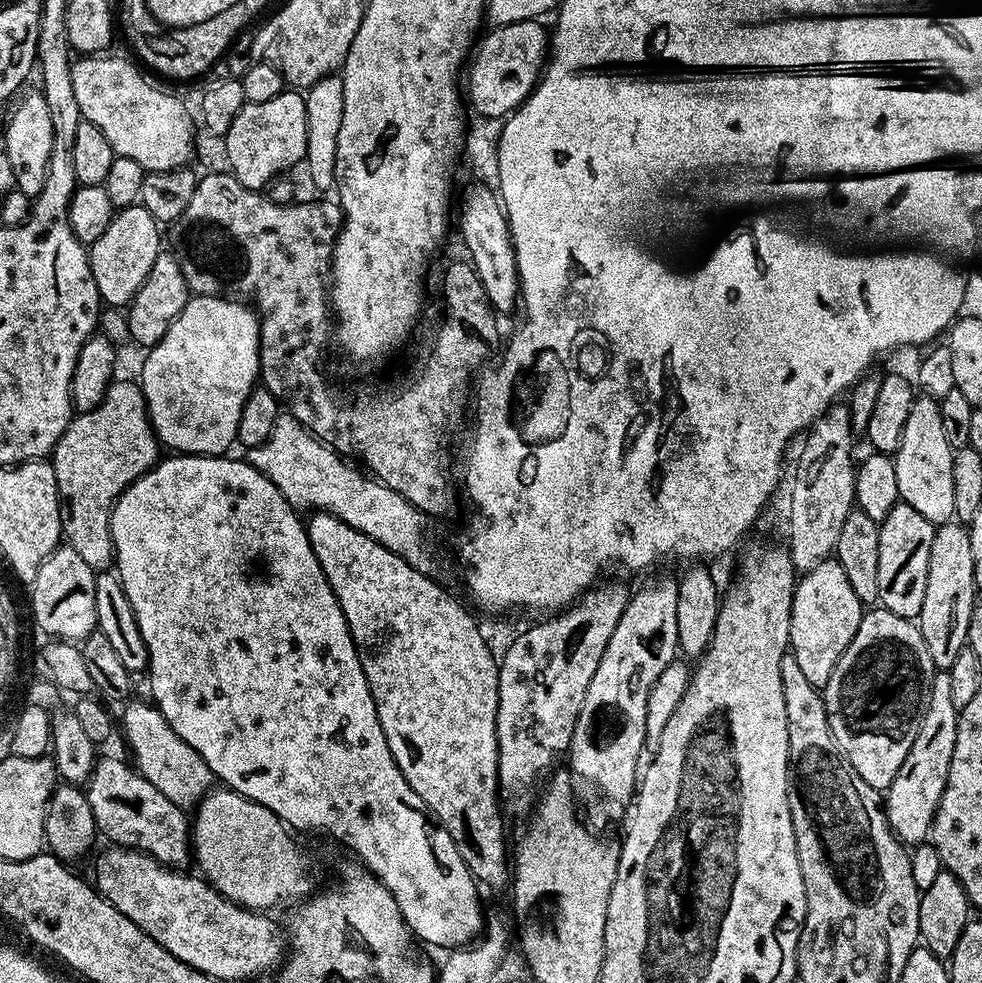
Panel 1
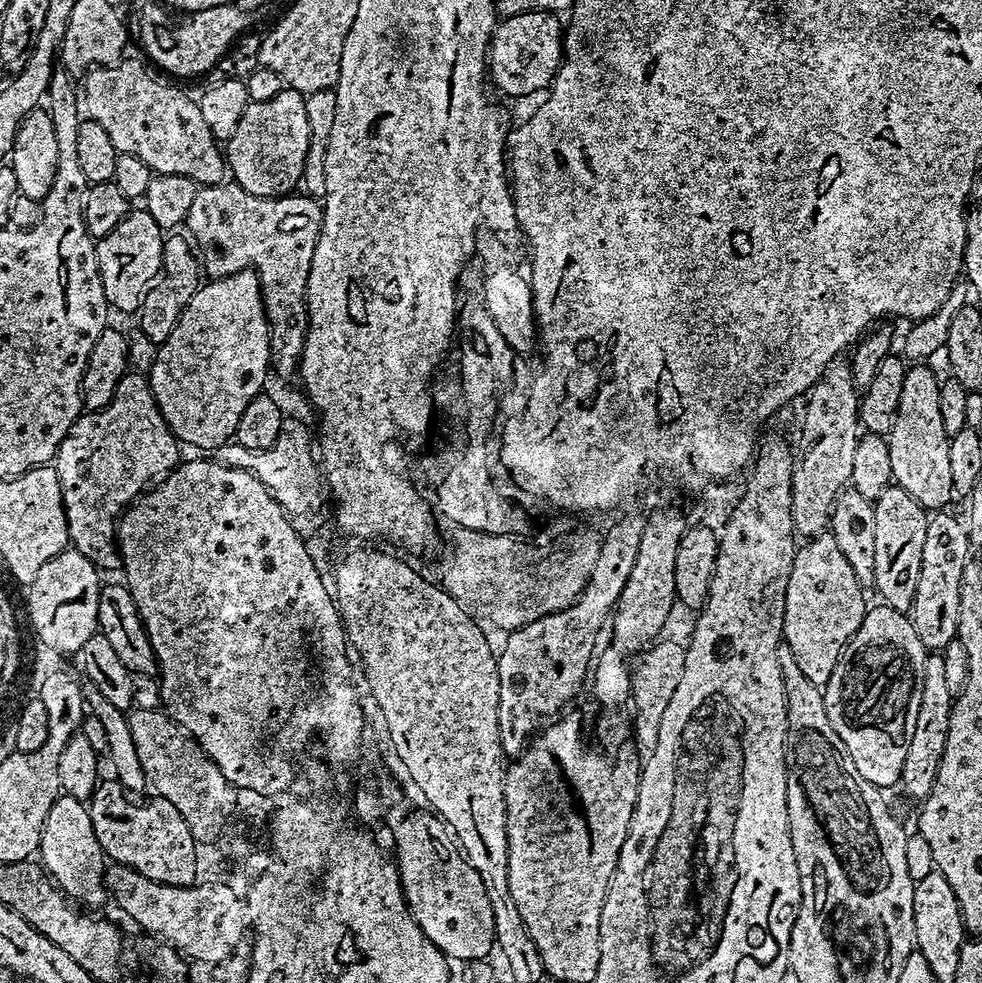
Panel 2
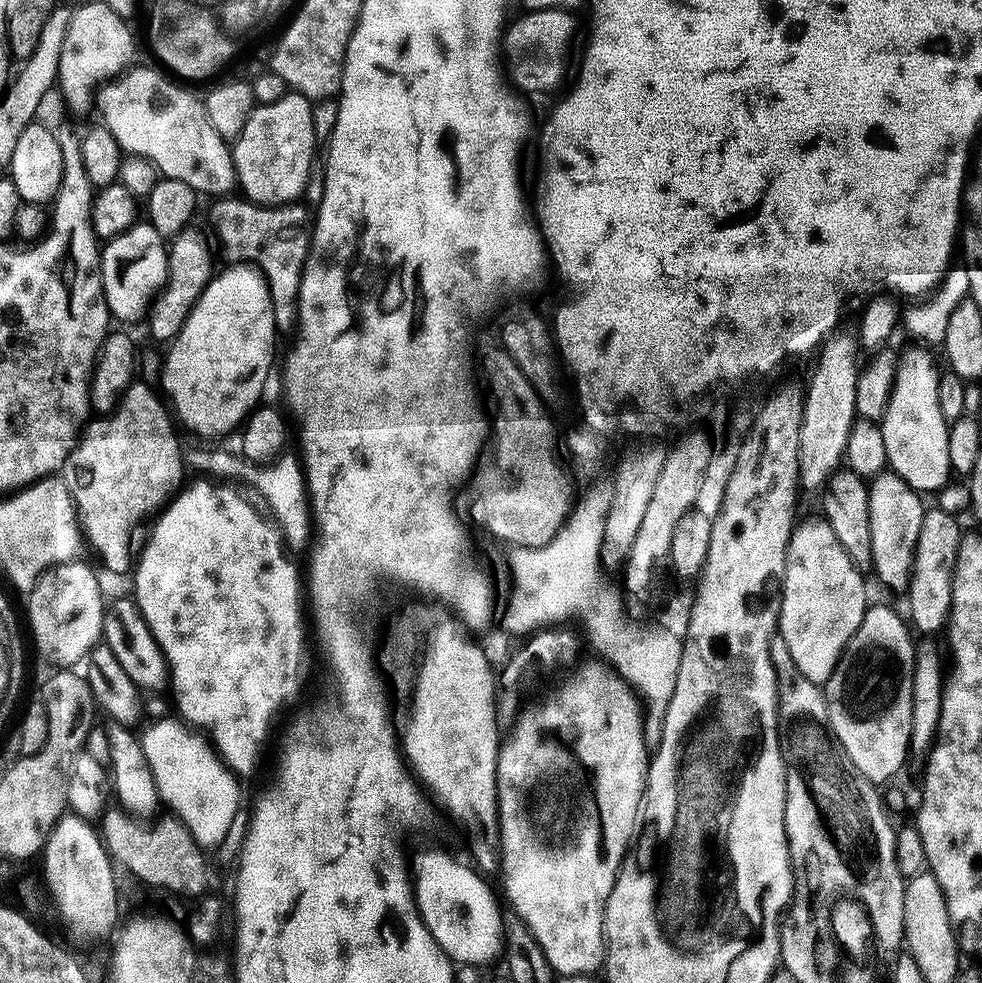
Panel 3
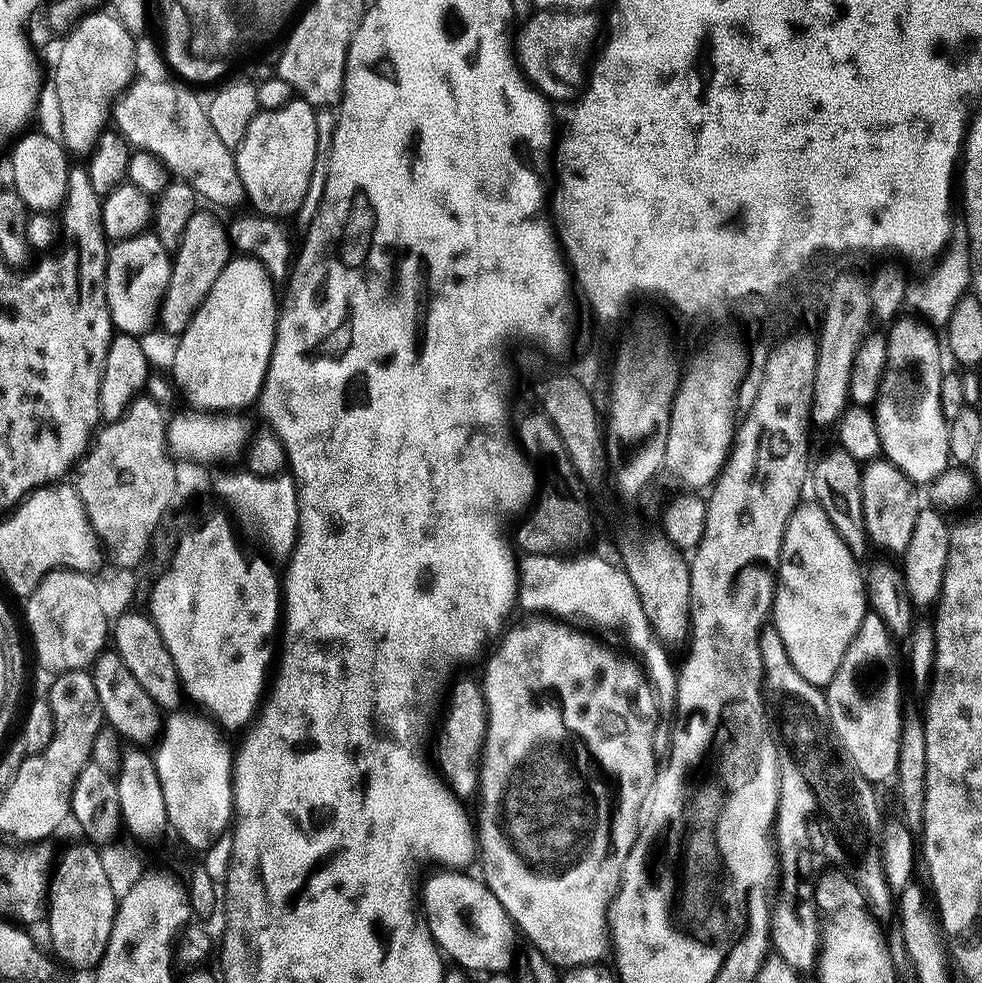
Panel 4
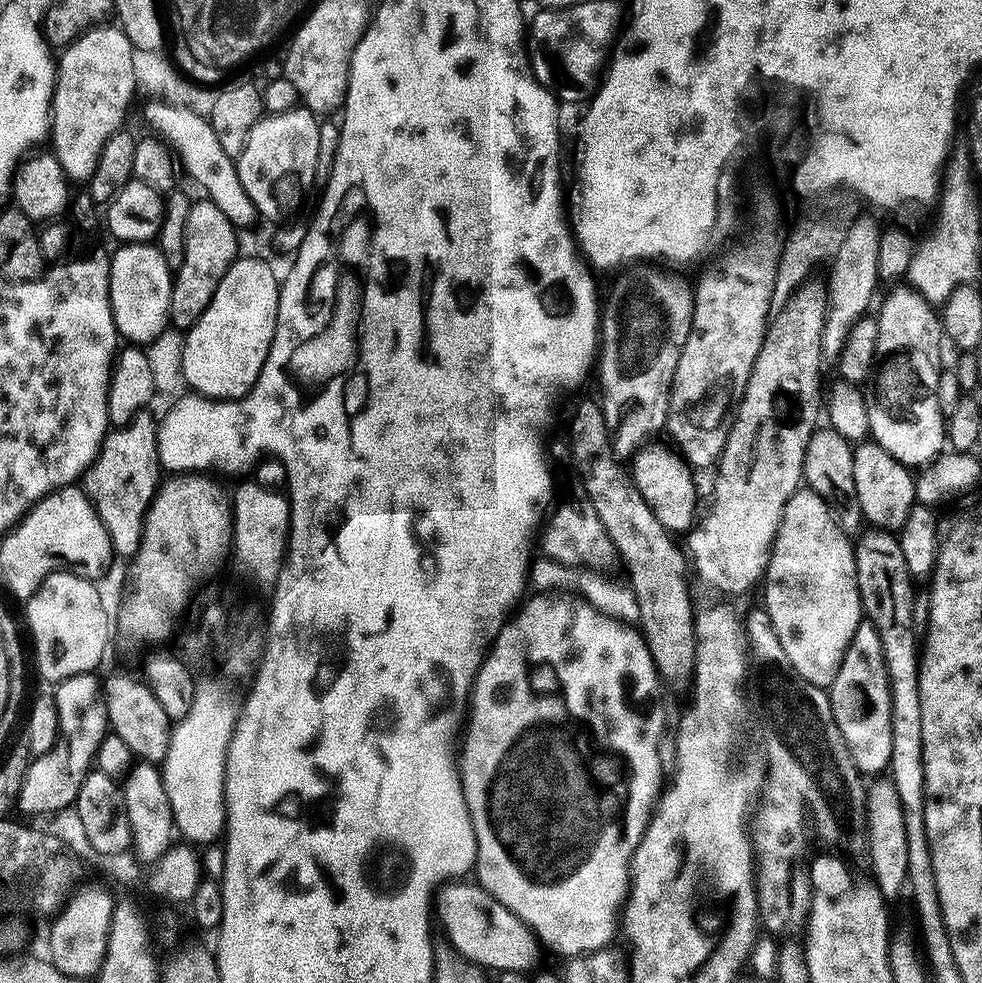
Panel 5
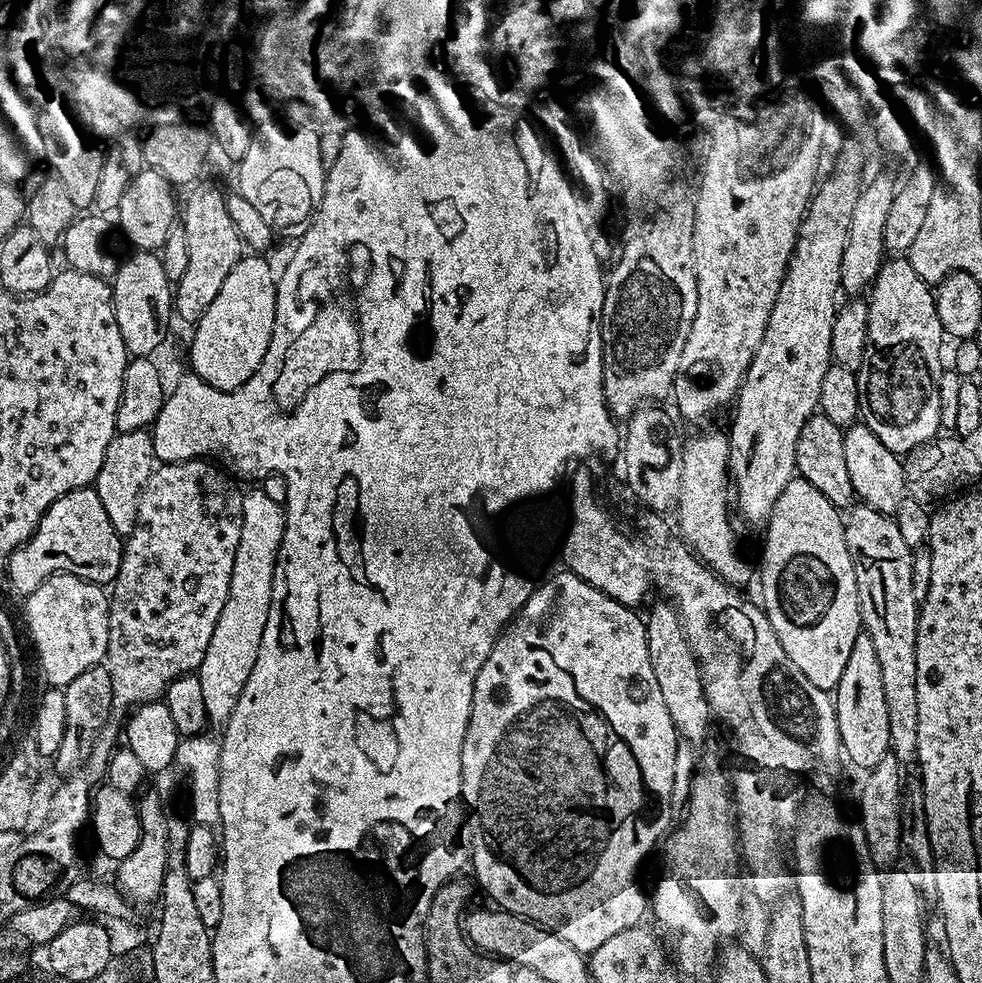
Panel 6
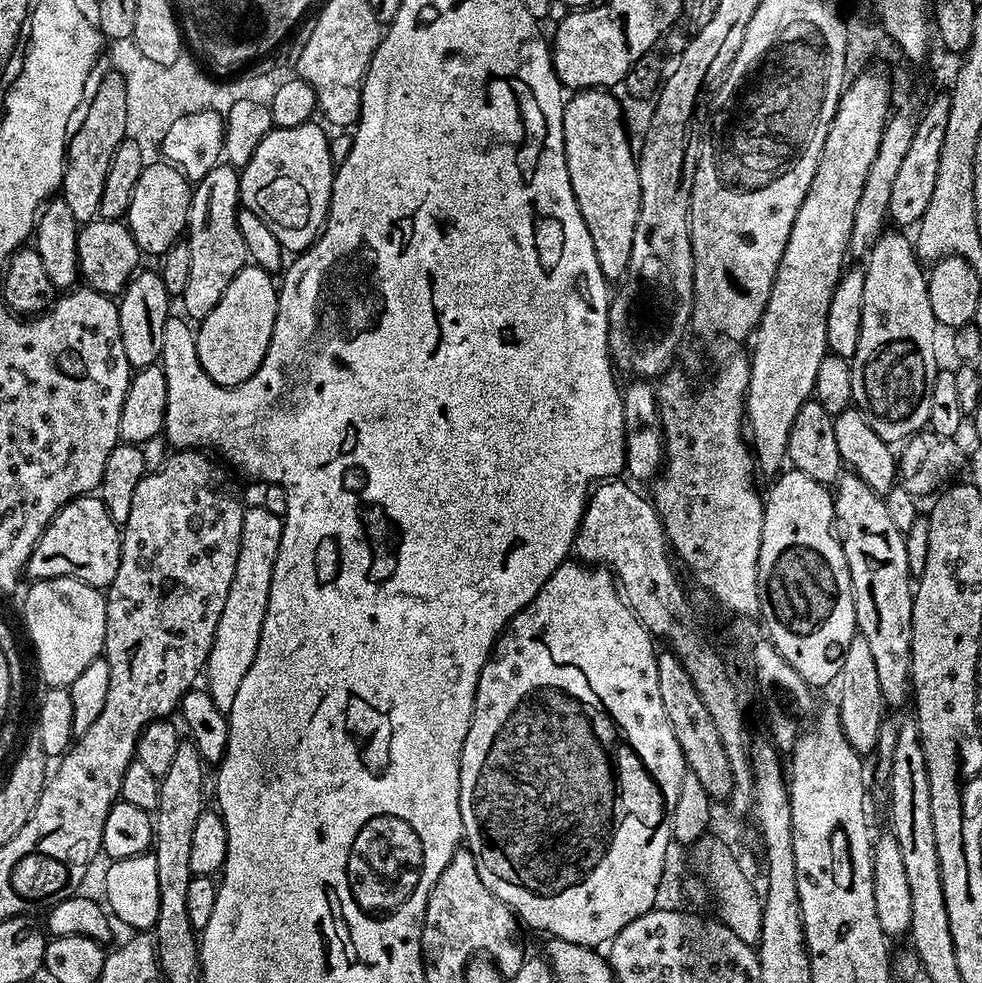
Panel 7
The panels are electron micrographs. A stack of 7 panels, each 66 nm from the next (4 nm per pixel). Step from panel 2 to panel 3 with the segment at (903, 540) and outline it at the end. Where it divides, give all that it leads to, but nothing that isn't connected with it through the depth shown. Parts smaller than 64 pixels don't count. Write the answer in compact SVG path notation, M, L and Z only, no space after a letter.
M891 470L879 473L869 483L867 509L870 510L872 570L886 587L900 593L908 587L912 554L926 511L926 504L921 500L921 495Z

